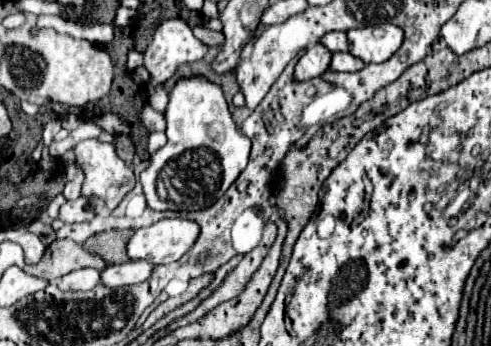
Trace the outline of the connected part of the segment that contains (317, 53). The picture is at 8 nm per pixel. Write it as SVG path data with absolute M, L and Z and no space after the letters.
M321 43L309 47L295 65L297 81L309 81L321 77L329 69L329 61L331 61L331 53Z

